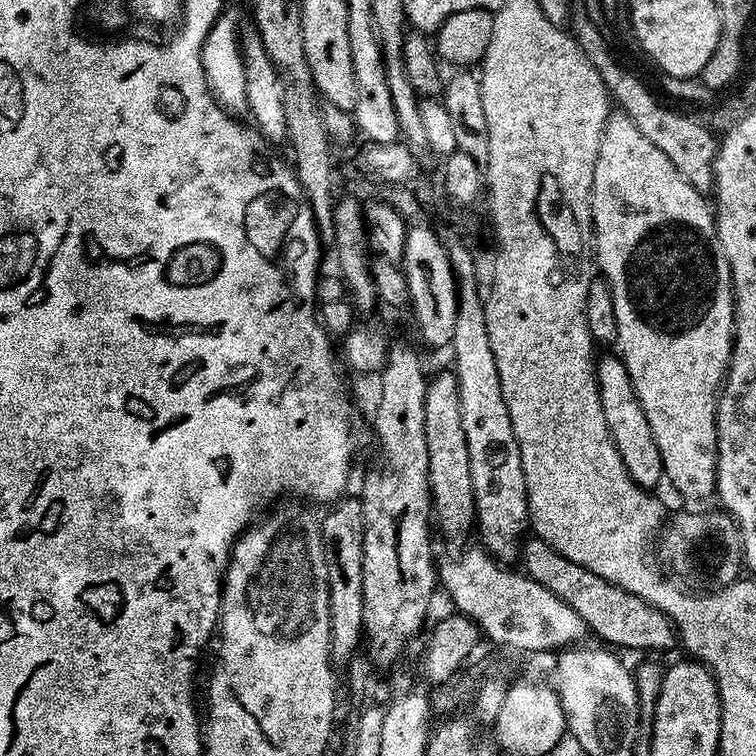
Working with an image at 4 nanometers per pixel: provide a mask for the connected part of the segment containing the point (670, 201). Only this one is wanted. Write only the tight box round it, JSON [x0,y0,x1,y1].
[592,110,736,496]

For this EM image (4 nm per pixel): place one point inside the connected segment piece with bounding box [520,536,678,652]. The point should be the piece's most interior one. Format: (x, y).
(619, 618)

